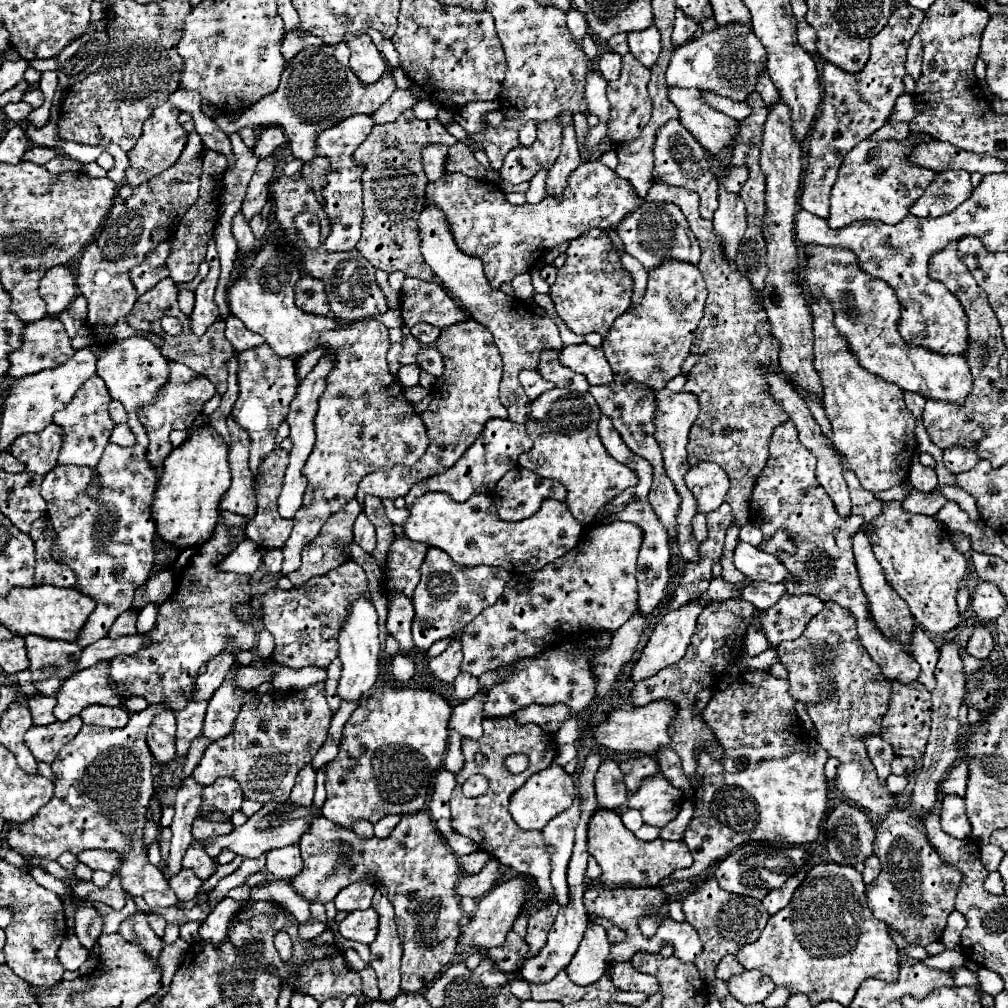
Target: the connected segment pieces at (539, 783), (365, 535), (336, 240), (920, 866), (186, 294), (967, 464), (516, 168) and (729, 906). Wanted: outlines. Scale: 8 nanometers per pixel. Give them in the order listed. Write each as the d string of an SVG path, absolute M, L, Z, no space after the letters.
M554 762L544 772L538 772L536 776L530 776L526 780L526 784L520 790L514 792L514 796L510 800L510 814L520 828L540 830L540 828L544 828L544 824L548 824L548 820L552 820L554 816L558 816L560 812L570 808L574 804L574 798L576 798L574 780L570 778L570 774L564 772L562 766L558 766Z
M360 512L358 518L356 518L356 522L354 522L354 542L358 546L362 546L366 552L372 552L372 548L376 544L374 526L368 520L368 516L364 516L364 512Z
M360 114L342 120L336 124L336 128L324 130L316 144L318 144L318 156L330 158L330 174L324 182L324 198L326 198L326 214L330 216L330 236L324 240L324 246L328 252L348 252L352 250L360 240L360 222L362 222L362 168L356 166L352 160L354 150L360 142L370 134L374 126L372 116Z
M954 642L942 644L934 676L936 688L932 690L932 732L922 756L922 768L918 770L918 778L914 782L914 790L906 808L890 812L886 820L876 828L874 854L878 856L882 870L866 892L868 908L872 910L872 914L878 920L886 922L900 936L904 936L908 942L918 946L928 946L930 942L940 940L948 912L954 910L954 898L960 882L964 880L958 868L946 864L940 858L924 830L924 818L934 810L938 802L942 778L946 778L946 774L958 760L958 710L964 696L964 666Z
M180 290L177 296L178 304L180 304L180 310L190 316L192 314L192 308L194 308L194 291Z
M952 446L952 448L944 450L944 464L946 464L946 470L952 474L960 474L960 472L974 468L978 464L978 460L980 458L974 452L960 448L960 446Z
M554 118L550 122L538 124L538 138L532 146L516 146L506 154L500 168L500 176L512 184L528 182L540 168L550 168L560 154L560 122Z
M708 878L708 882L702 888L688 894L688 898L682 902L682 910L686 914L686 920L696 928L704 944L704 952L696 958L696 966L704 982L714 980L716 966L720 958L730 952L730 946L734 946L734 940L740 940L740 948L744 944L756 942L768 920L768 914L762 910L760 900L752 900L748 896L746 898L732 896L732 892L722 890L714 878Z

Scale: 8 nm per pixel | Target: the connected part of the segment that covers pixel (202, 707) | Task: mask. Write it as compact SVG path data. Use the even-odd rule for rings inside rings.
M188 702L186 708L174 710L178 732L176 732L176 754L184 756L192 744L202 734L202 722L208 702Z

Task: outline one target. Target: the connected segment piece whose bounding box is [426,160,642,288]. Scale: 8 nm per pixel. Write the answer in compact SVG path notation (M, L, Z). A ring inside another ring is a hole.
M600 160L582 162L568 176L568 186L560 198L544 196L538 204L514 206L494 182L474 180L460 172L430 182L426 188L426 200L444 212L456 246L464 254L476 256L484 262L486 278L494 288L528 272L546 250L570 242L590 228L616 228L642 204L642 198L632 184L616 176L616 172Z

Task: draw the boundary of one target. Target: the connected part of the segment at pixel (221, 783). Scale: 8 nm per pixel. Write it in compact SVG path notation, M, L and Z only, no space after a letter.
M220 778L214 784L206 786L202 792L202 810L204 808L220 808L224 814L232 814L240 810L244 796L240 784L232 778Z

